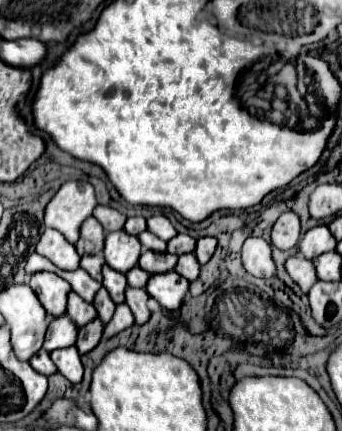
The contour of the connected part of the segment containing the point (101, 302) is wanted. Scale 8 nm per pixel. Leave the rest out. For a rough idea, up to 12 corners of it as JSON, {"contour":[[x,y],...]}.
{"contour":[[103,287],[95,295],[95,309],[103,323],[111,319],[115,303]]}

